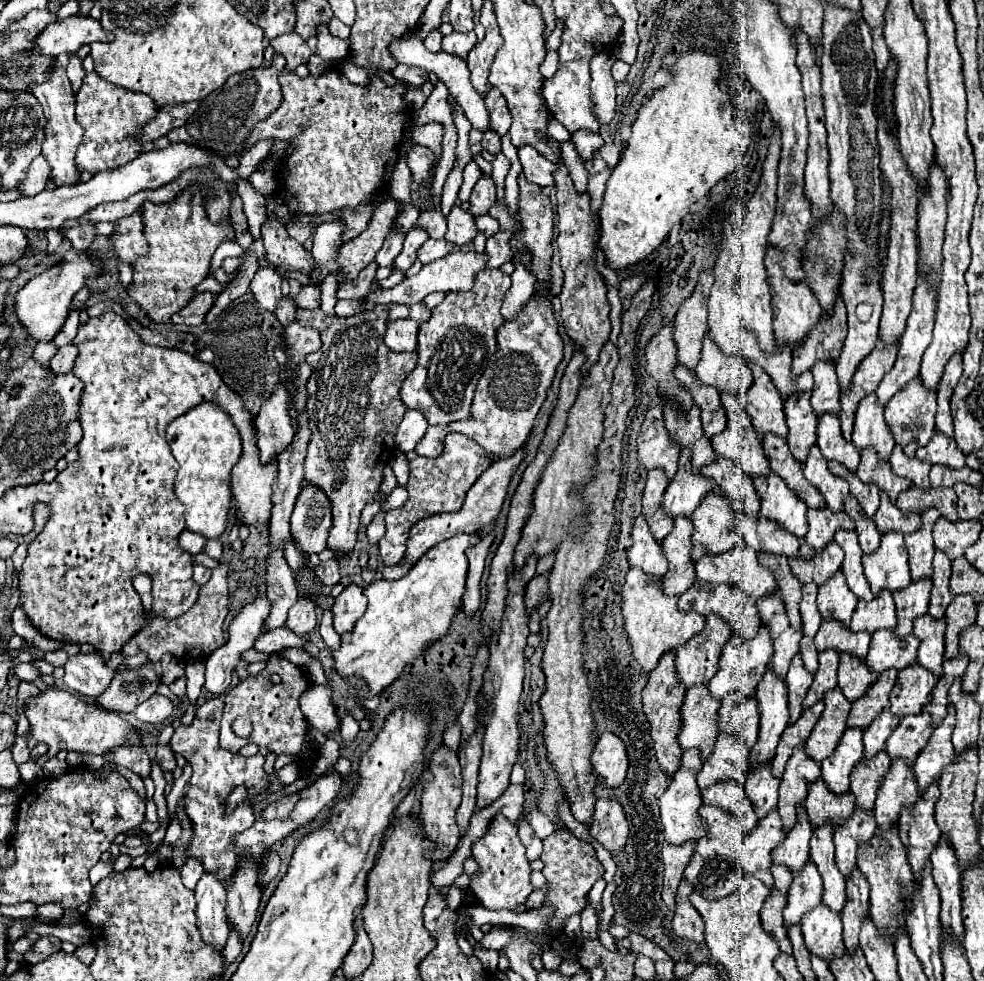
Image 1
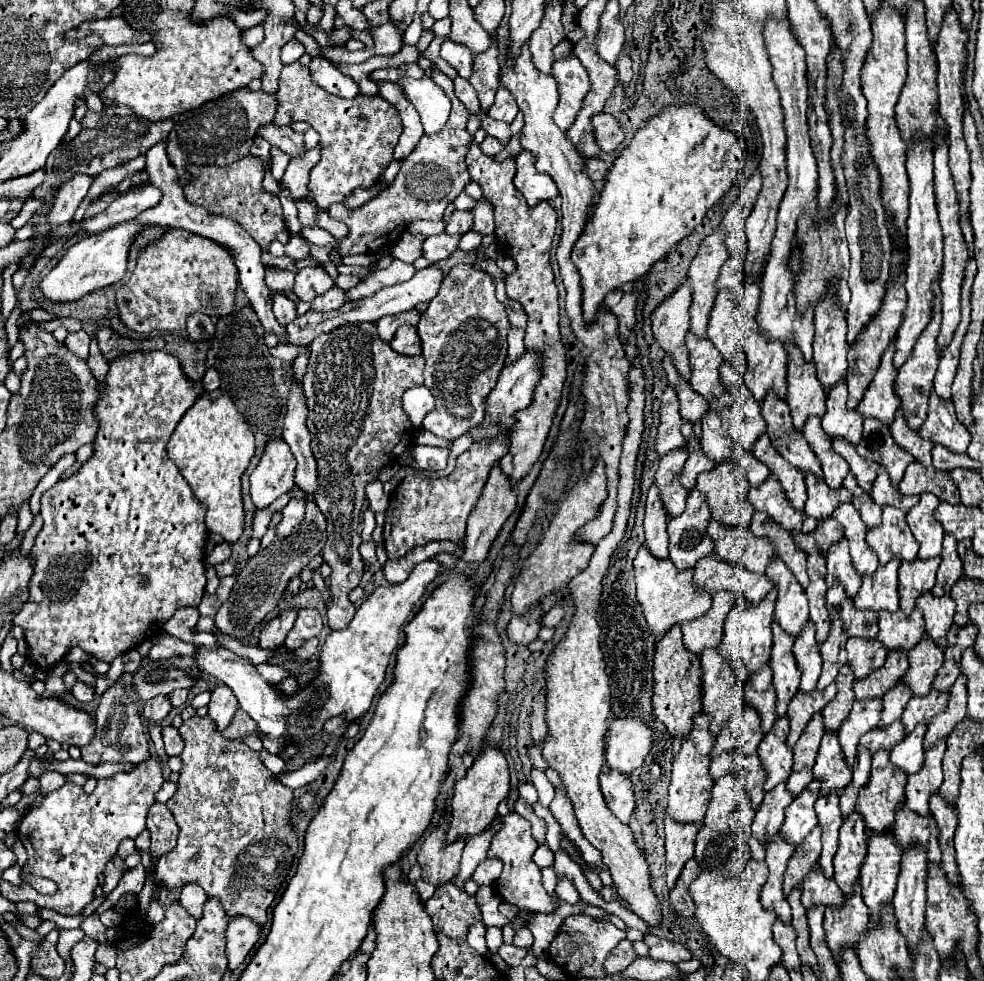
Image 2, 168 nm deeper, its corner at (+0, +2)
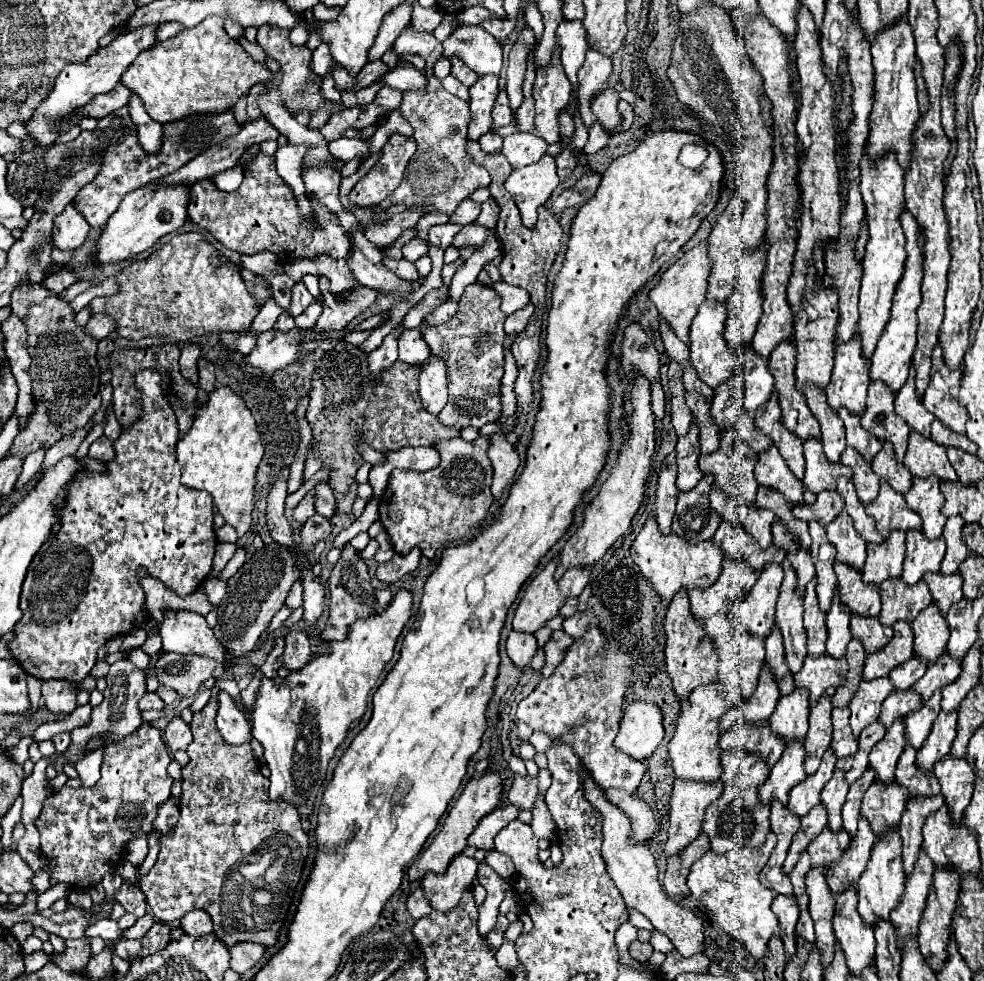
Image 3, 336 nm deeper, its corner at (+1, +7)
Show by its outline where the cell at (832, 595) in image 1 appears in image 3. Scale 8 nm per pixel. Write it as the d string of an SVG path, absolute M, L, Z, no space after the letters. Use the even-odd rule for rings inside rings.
M846 510L840 512L840 516L832 524L826 526L826 534L828 534L828 540L836 548L836 562L858 568L860 572L866 560L866 544L856 534Z

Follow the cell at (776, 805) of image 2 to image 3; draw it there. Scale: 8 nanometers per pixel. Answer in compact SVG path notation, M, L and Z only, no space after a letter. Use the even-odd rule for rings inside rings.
M794 740L786 746L776 768L772 768L768 780L758 790L760 802L770 804L772 800L780 800L782 804L786 804L788 792L806 778L802 762L804 762L804 740Z

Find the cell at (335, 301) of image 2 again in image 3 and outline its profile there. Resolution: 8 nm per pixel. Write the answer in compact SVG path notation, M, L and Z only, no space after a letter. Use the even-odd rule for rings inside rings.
M314 300L298 318L296 318L296 326L298 328L312 328L312 324L316 324L316 320L320 318L322 312L322 302Z

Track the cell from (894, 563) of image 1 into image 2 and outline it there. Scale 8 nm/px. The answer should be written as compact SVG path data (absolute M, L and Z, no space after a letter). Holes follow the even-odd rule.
M885 505L883 509L883 521L881 525L873 527L867 531L867 543L869 547L877 553L879 557L879 565L887 565L893 557L901 557L901 561L915 561L917 559L917 541L905 521L905 511L899 507L889 507Z

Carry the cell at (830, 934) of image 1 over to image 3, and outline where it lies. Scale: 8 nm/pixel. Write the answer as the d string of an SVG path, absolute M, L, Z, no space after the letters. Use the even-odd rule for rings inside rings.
M824 828L808 846L810 868L828 870L836 860L840 860L848 844L850 844L850 836L844 830L832 832L830 828Z

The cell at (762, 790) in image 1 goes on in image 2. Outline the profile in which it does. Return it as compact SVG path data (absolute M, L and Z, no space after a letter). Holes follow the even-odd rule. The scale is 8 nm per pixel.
M783 715L775 721L773 729L763 737L759 745L759 757L767 769L765 791L773 789L777 783L785 781L791 773L793 765L793 749L787 745L789 735L789 717Z

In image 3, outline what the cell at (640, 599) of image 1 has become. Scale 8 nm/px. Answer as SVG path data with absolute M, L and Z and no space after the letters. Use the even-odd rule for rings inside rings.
M648 518L636 540L632 542L632 560L640 568L644 580L650 580L654 592L662 600L672 600L680 590L706 590L716 582L722 568L722 552L710 540L702 544L688 544L676 534L662 536L654 518Z

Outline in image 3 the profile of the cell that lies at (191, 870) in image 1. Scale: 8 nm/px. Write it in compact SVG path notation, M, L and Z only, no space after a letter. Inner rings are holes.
M192 910L192 912L186 912L180 920L180 926L186 934L190 936L200 936L200 934L208 934L212 932L212 918L202 912L202 910Z

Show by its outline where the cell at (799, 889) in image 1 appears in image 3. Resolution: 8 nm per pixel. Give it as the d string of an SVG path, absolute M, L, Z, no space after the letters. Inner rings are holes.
M818 804L800 822L802 822L800 824L800 830L794 834L792 846L790 846L788 856L786 856L786 862L784 862L784 872L786 874L792 872L792 868L796 866L796 860L808 848L808 844L816 838L816 834L820 834L826 828L826 808L822 804Z

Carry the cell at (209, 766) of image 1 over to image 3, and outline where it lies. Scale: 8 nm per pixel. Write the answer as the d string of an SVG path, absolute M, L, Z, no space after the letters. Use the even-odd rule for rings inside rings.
M210 702L206 704L200 712L194 712L194 718L190 722L190 728L192 728L192 734L194 734L194 740L192 744L186 748L188 756L190 756L190 762L182 768L182 796L180 796L180 820L174 828L172 834L160 838L160 854L158 854L158 860L156 864L152 866L152 870L140 878L140 888L142 892L146 894L146 902L150 906L150 912L154 914L156 920L160 922L172 922L172 920L178 920L182 918L188 910L194 910L194 908L204 908L212 920L214 920L214 934L226 942L226 944L234 944L234 942L244 942L244 940L252 940L252 942L258 942L262 946L272 946L276 944L276 936L278 936L278 930L282 926L282 922L286 920L286 912L288 912L288 906L290 906L290 894L292 890L296 888L298 880L300 880L300 874L302 874L302 866L304 866L304 860L308 856L308 836L306 832L302 830L302 824L300 824L300 816L296 812L296 806L292 804L286 804L286 800L280 800L276 804L272 804L272 800L268 798L268 778L264 778L260 774L260 764L258 760L252 756L252 748L250 744L228 744L220 732L216 730L216 724L214 724L214 716L216 716L216 704Z

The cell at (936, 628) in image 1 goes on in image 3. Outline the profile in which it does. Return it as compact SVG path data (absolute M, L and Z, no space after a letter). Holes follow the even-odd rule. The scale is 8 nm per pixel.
M928 572L924 574L922 580L928 584L930 594L932 594L932 604L940 608L942 616L948 614L948 608L954 602L962 600L962 576L958 572L950 576L944 576L940 572L934 572L934 574Z

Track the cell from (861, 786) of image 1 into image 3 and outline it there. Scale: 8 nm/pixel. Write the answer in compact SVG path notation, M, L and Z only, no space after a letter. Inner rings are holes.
M914 690L892 692L882 704L878 720L884 724L884 728L888 728L892 722L904 720L904 716L908 716L908 712L914 712L916 708L920 708L920 698L914 694Z

